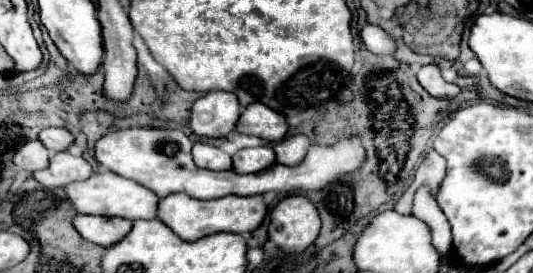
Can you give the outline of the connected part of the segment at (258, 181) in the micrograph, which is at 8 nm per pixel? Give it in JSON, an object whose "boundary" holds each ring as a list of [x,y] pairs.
{"boundary":[[[126,129],[126,131],[112,131],[104,135],[96,143],[96,155],[98,163],[106,169],[132,179],[148,189],[152,189],[160,199],[174,195],[174,193],[186,193],[194,199],[220,199],[226,195],[262,195],[268,191],[276,193],[300,193],[300,191],[320,191],[342,177],[348,177],[352,173],[358,173],[364,167],[366,161],[366,149],[360,137],[344,137],[336,141],[334,145],[322,147],[312,145],[308,149],[306,159],[296,167],[286,165],[272,165],[264,171],[240,175],[236,171],[208,171],[196,167],[192,161],[192,141],[182,131],[160,131],[160,129]]]}

